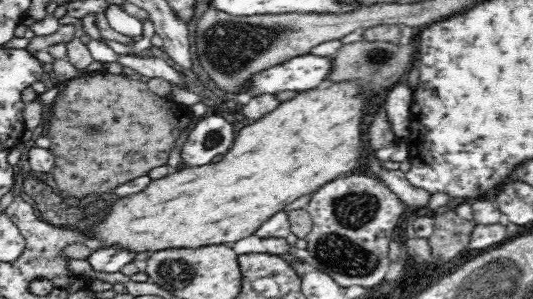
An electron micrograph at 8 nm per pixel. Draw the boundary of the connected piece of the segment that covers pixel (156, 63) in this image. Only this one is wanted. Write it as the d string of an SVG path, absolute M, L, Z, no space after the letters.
M160 53L156 54L155 57L147 57L147 59L132 55L119 55L119 59L116 62L121 63L125 69L129 67L131 73L144 80L151 77L162 77L171 84L187 88L183 80L181 80L182 75L170 64L167 64Z

